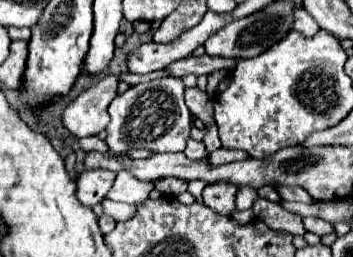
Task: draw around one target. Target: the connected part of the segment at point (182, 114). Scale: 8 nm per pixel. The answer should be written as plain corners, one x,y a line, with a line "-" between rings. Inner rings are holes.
162,77
162,79
154,79
150,83
132,85
128,91
118,95
108,107
112,121
106,127
106,139
104,141
110,149
110,153
126,153
130,149
150,149
154,153
182,151
186,147
186,137
190,137
190,111
184,103
184,89
186,89
186,85
182,79

